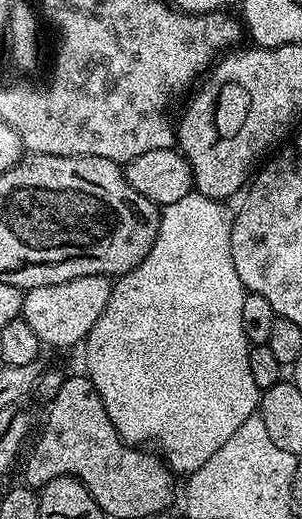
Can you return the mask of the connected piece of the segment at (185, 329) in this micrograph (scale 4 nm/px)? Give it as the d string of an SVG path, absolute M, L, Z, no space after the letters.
M192 189L188 195L181 197L181 201L173 201L173 205L162 208L159 216L159 232L153 241L153 249L128 275L118 276L111 288L111 296L101 313L97 317L97 325L89 332L85 340L87 347L87 368L85 374L93 381L101 401L105 405L105 413L113 421L117 433L125 442L132 445L151 445L156 443L160 447L161 458L172 472L187 477L209 461L213 453L229 440L229 437L241 428L243 422L251 415L256 414L261 398L261 389L257 381L253 381L253 372L249 370L249 353L252 344L245 337L245 329L241 329L241 305L248 292L243 286L241 277L237 277L237 269L233 269L231 256L231 221L232 212L223 211L224 204L217 199L210 199L200 195Z

